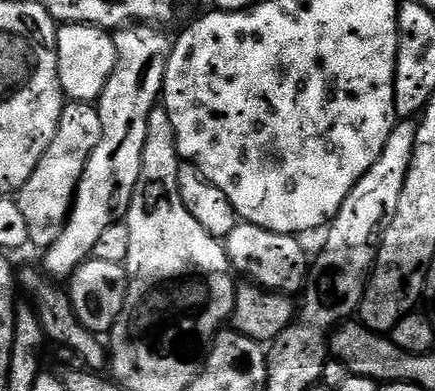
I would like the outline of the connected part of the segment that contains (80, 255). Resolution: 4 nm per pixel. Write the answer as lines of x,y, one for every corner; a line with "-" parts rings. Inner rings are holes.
132,24
114,31
117,64
97,103
101,116
101,140
97,140
97,148
93,148
85,164
85,172
75,189
71,215
63,225
61,236
57,236
44,253
47,255
43,258
42,269
52,279
70,279
77,267
94,255
97,239
105,233
105,228
127,217
127,209
141,176
141,152
145,152
149,116
157,109
163,93
173,45
172,39
167,39
159,30
162,29
155,24

